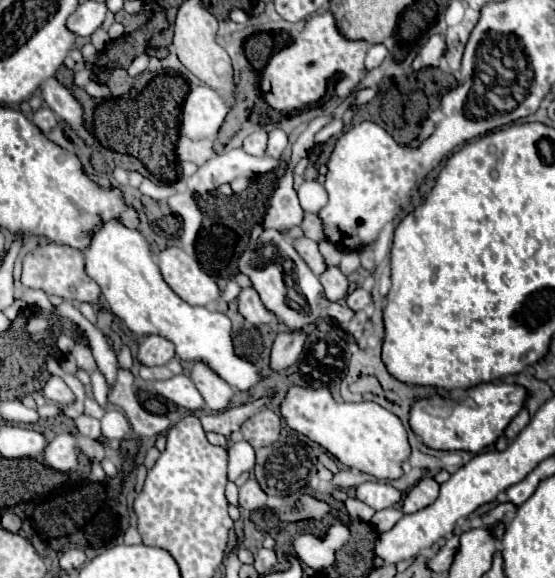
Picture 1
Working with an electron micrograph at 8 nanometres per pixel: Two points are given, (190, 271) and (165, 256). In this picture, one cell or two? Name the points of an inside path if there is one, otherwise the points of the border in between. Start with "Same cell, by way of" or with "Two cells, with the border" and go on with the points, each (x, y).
Same cell, by way of (177, 267)

